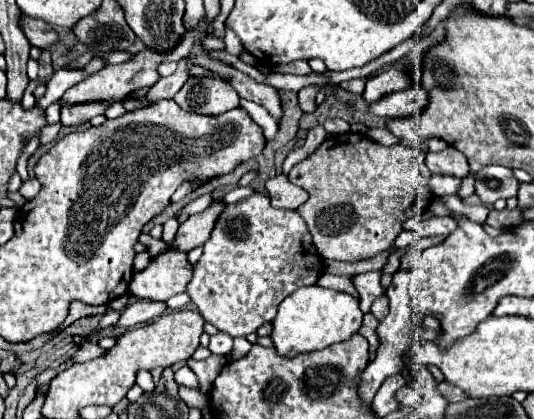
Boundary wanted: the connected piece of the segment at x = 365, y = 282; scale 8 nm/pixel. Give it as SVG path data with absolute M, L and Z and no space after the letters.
M370 271L370 273L354 275L352 283L354 283L356 291L360 293L362 313L370 313L370 305L374 303L374 299L384 295L384 289L380 285L380 271Z

